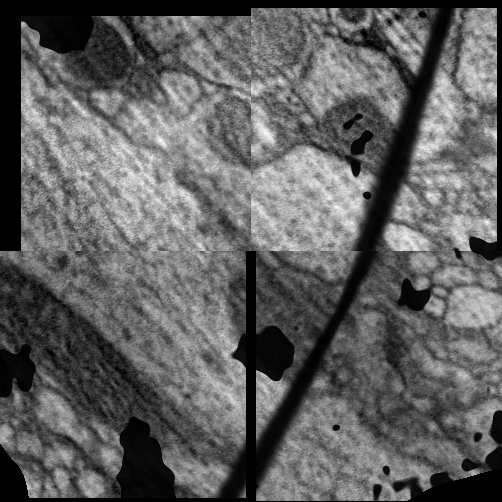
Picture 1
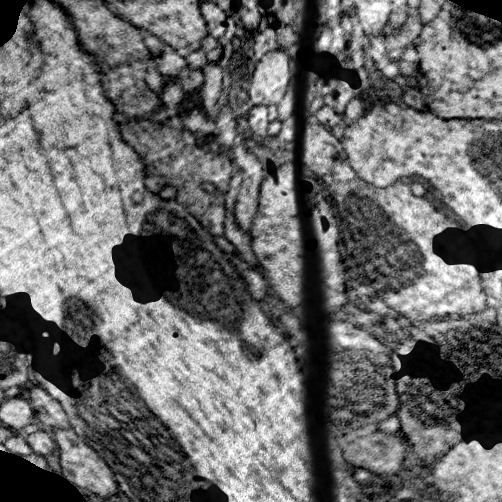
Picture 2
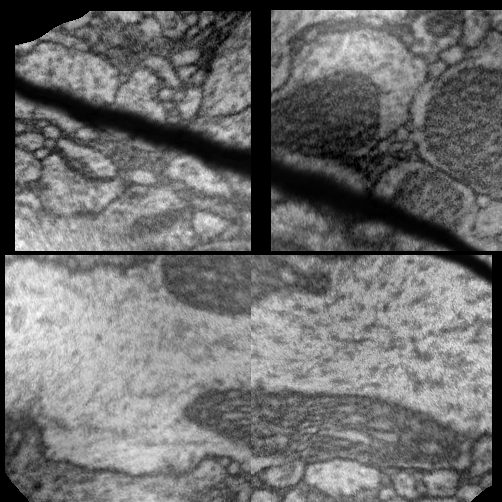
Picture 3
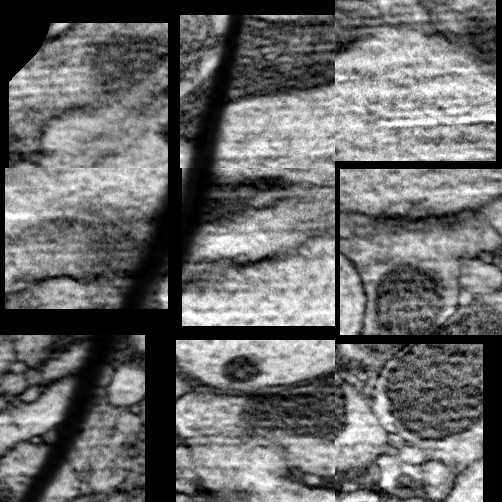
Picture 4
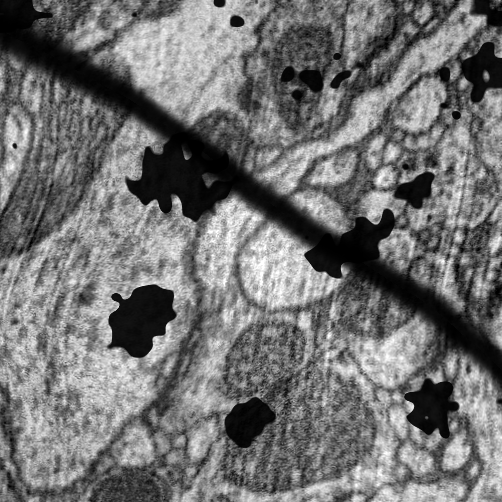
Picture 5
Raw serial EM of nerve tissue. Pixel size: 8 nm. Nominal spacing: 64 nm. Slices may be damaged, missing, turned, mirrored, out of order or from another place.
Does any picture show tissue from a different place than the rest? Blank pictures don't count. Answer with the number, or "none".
none

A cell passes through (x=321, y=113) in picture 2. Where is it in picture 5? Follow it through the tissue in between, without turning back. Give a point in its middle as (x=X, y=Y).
(x=448, y=291)

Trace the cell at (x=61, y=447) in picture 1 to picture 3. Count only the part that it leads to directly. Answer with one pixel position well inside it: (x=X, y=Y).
(x=294, y=500)

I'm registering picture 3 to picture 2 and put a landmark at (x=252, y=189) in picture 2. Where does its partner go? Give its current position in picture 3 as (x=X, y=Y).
(x=207, y=175)

